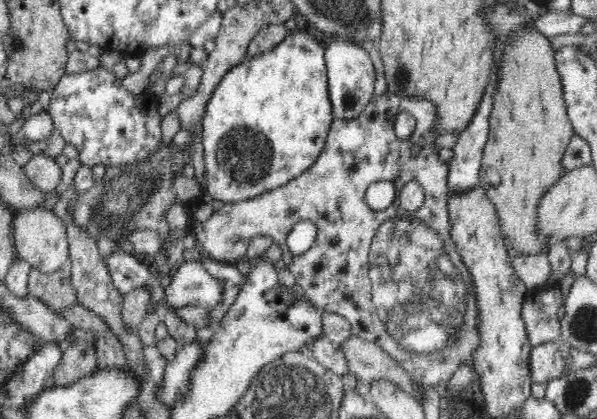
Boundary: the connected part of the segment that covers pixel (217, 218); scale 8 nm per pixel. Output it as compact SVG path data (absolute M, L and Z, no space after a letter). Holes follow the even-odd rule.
M385 92L383 95L376 97L374 102L369 102L359 116L353 120L334 117L322 154L320 154L318 160L316 160L306 172L302 172L300 176L293 178L290 182L286 182L285 185L279 186L277 189L270 190L268 193L258 195L257 197L245 201L225 203L225 205L220 208L220 210L214 212L208 220L202 223L193 223L191 226L191 233L195 237L198 244L197 247L209 258L228 263L237 263L246 259L246 248L248 248L252 238L255 236L270 236L273 242L278 244L282 249L281 258L284 260L284 268L290 270L295 276L295 282L298 283L298 286L302 286L305 300L310 300L314 306L323 311L334 312L342 316L350 323L354 335L358 336L360 339L375 343L380 349L388 353L390 357L394 358L396 362L399 362L402 365L402 368L407 371L408 374L411 374L415 380L420 382L422 386L438 386L440 382L448 382L448 378L452 378L452 374L460 368L460 364L466 362L466 364L470 366L470 369L475 366L473 355L479 348L480 330L475 286L470 283L468 267L464 265L464 261L462 261L462 257L458 254L456 245L451 237L447 207L447 196L449 195L448 179L446 179L448 178L450 165L448 165L448 162L446 161L440 161L438 146L434 141L437 137L436 133L434 133L437 119L436 105L434 105L432 101L414 96L400 97L390 92ZM400 112L409 112L416 119L417 124L415 130L409 139L400 139L396 137L396 134L394 133L394 123L397 114ZM414 146L418 146L419 148L419 152L415 155L412 153L412 148L414 148ZM376 181L390 181L396 186L396 199L394 199L394 202L388 208L379 211L370 208L364 198L368 186ZM410 181L417 181L420 183L420 186L424 188L424 209L423 212L419 214L406 213L399 203L398 198L400 196L400 191L404 188L404 185ZM302 221L310 221L316 225L316 240L306 252L295 255L288 248L287 236L288 232L292 230L292 226ZM460 324L462 324L462 332L458 334L458 340L454 342L452 348L446 348L446 342L450 340L450 334L454 334L456 330L460 330Z

